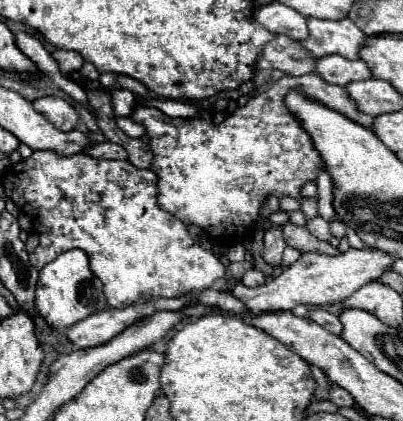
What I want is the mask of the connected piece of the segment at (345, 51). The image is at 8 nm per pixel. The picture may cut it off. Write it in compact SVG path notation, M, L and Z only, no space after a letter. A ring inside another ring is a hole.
M309 17L307 25L309 37L299 43L317 59L331 53L337 53L345 59L357 59L359 47L367 37L349 17L339 21Z

